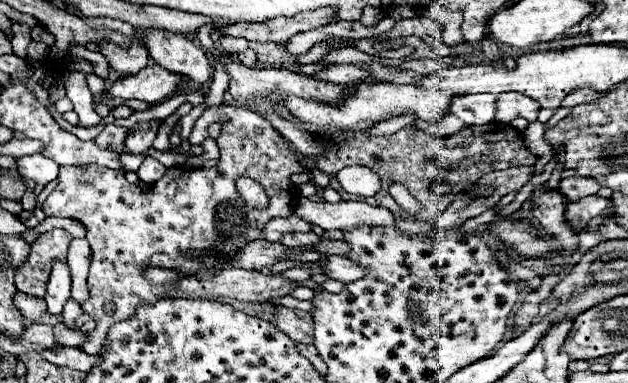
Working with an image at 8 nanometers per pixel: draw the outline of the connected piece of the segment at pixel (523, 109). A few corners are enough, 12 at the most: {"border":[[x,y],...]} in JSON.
{"border":[[518,92],[498,94],[498,122],[534,122],[540,104]]}

